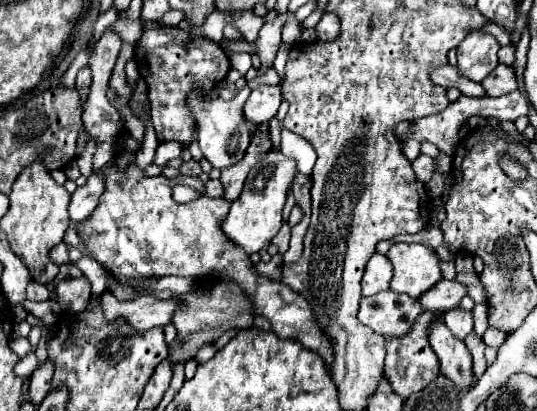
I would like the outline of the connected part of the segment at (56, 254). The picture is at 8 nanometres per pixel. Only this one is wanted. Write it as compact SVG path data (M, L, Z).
M60 242L60 244L50 252L50 258L60 266L60 264L66 264L66 262L70 260L68 252L70 252L70 246L68 246L66 242Z

